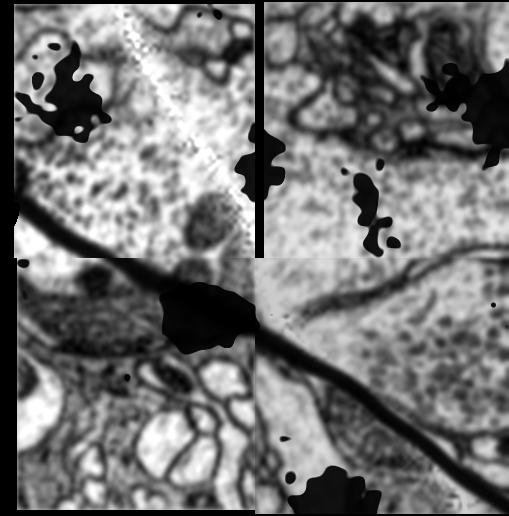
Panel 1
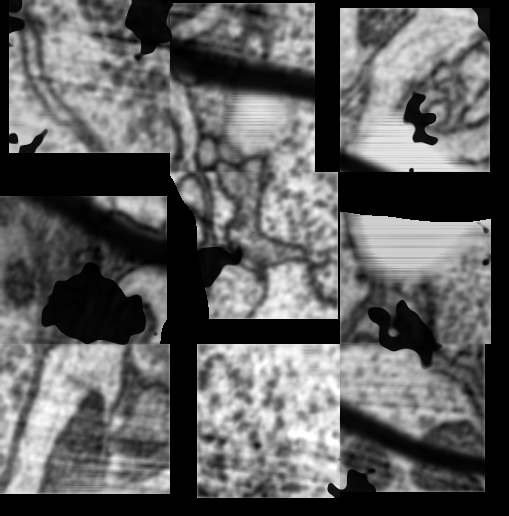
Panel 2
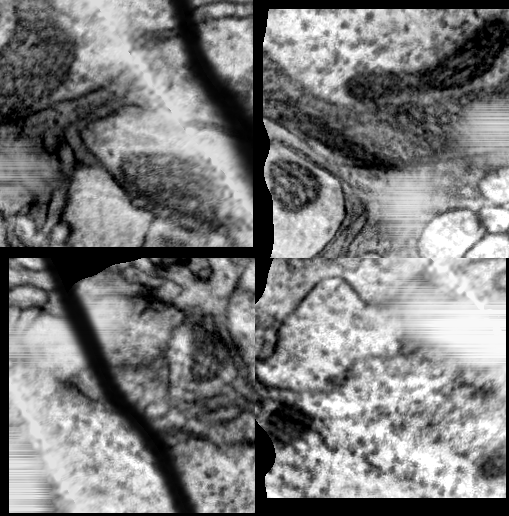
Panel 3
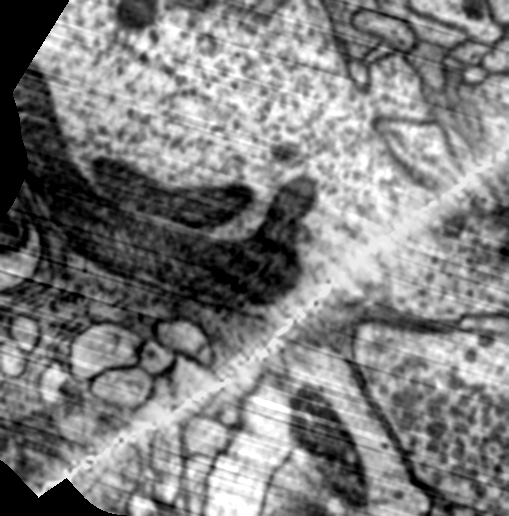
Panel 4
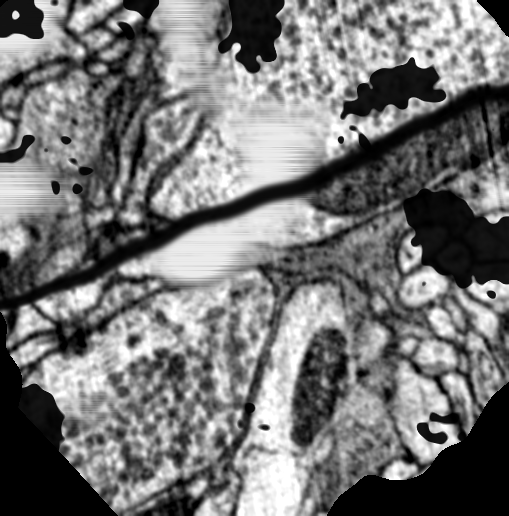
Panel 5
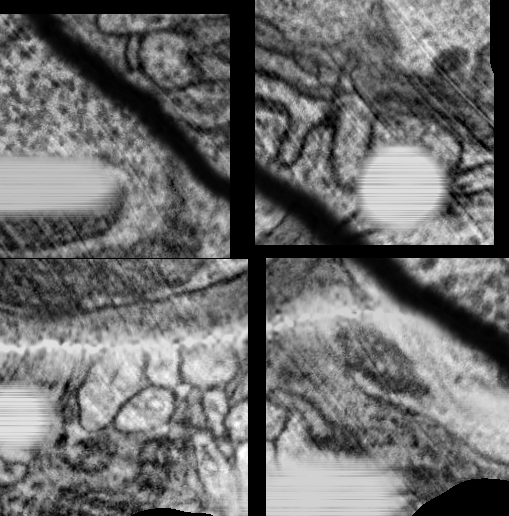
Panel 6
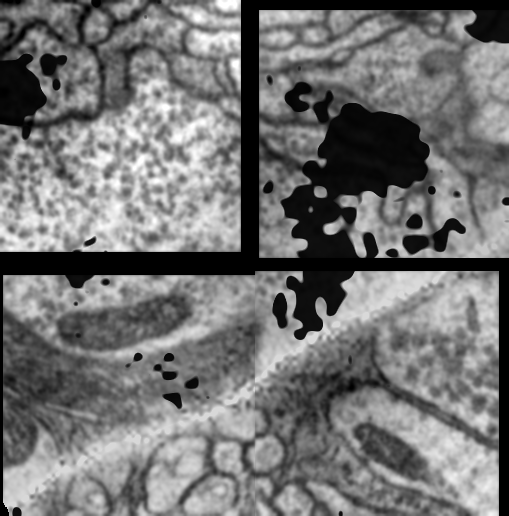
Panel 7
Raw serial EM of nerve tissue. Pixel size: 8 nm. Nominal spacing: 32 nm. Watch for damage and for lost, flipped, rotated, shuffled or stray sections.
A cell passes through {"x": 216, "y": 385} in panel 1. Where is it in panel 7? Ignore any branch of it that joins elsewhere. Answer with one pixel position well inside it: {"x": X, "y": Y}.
{"x": 248, "y": 425}

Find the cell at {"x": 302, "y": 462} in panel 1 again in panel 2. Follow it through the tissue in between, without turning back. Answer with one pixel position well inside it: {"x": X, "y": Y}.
{"x": 447, "y": 24}

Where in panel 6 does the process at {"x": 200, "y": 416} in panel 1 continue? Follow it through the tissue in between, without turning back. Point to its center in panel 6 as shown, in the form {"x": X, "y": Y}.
{"x": 163, "y": 368}

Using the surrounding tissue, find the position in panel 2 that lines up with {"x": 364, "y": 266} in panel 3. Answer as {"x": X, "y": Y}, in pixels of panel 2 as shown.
{"x": 231, "y": 306}

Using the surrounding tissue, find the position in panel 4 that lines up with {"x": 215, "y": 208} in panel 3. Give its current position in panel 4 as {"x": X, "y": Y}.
{"x": 338, "y": 473}

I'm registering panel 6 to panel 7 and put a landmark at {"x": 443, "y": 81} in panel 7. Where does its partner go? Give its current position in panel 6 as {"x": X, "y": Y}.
{"x": 356, "y": 9}

